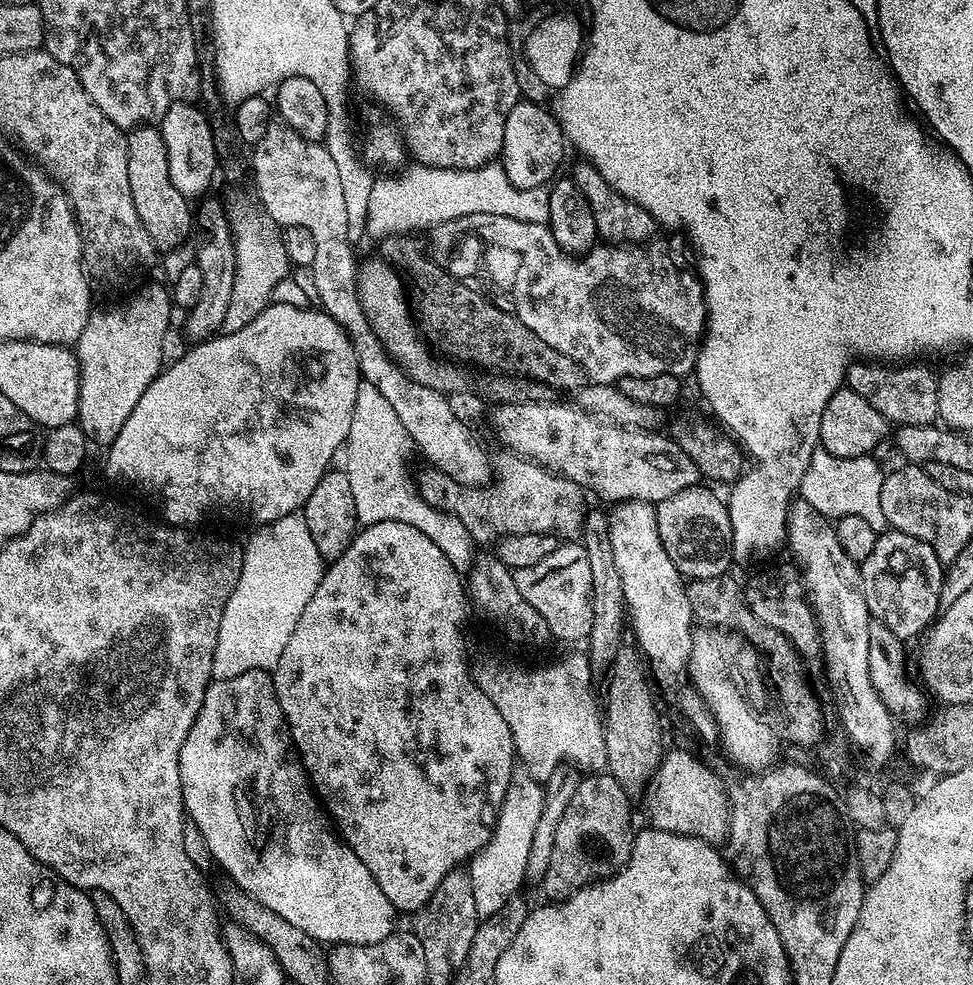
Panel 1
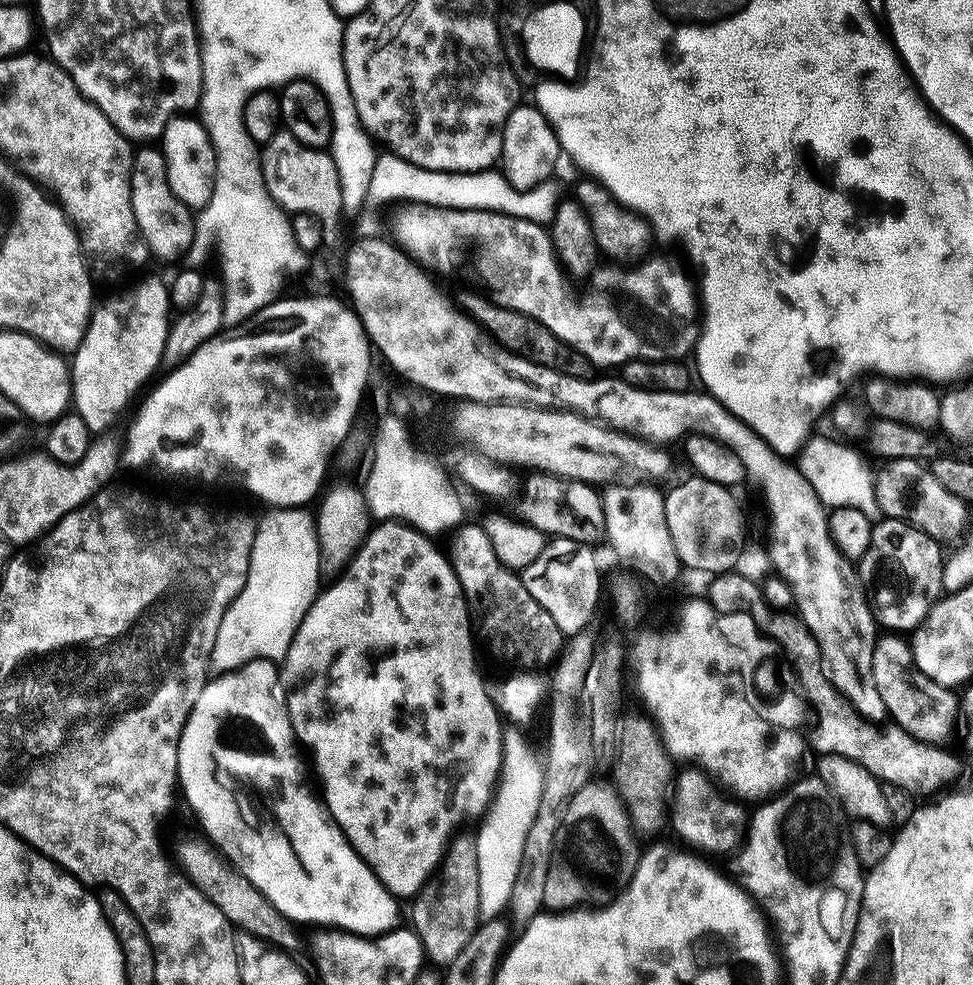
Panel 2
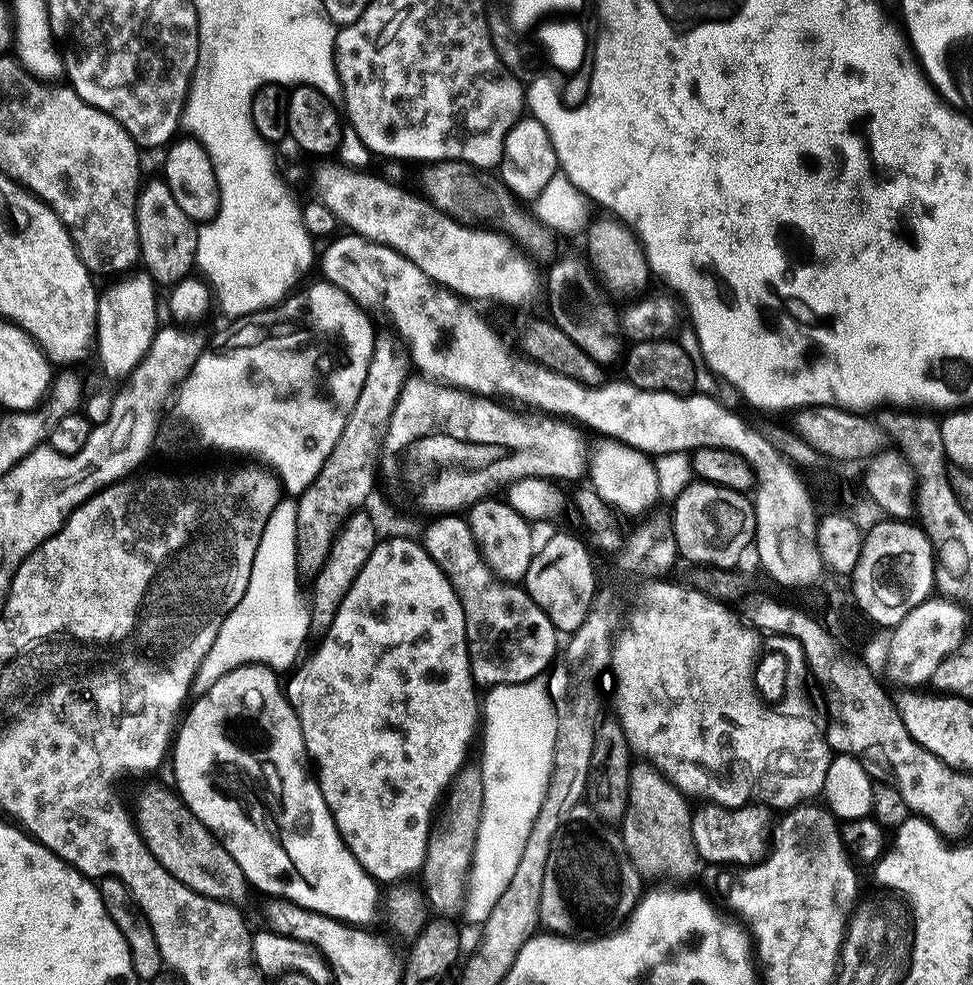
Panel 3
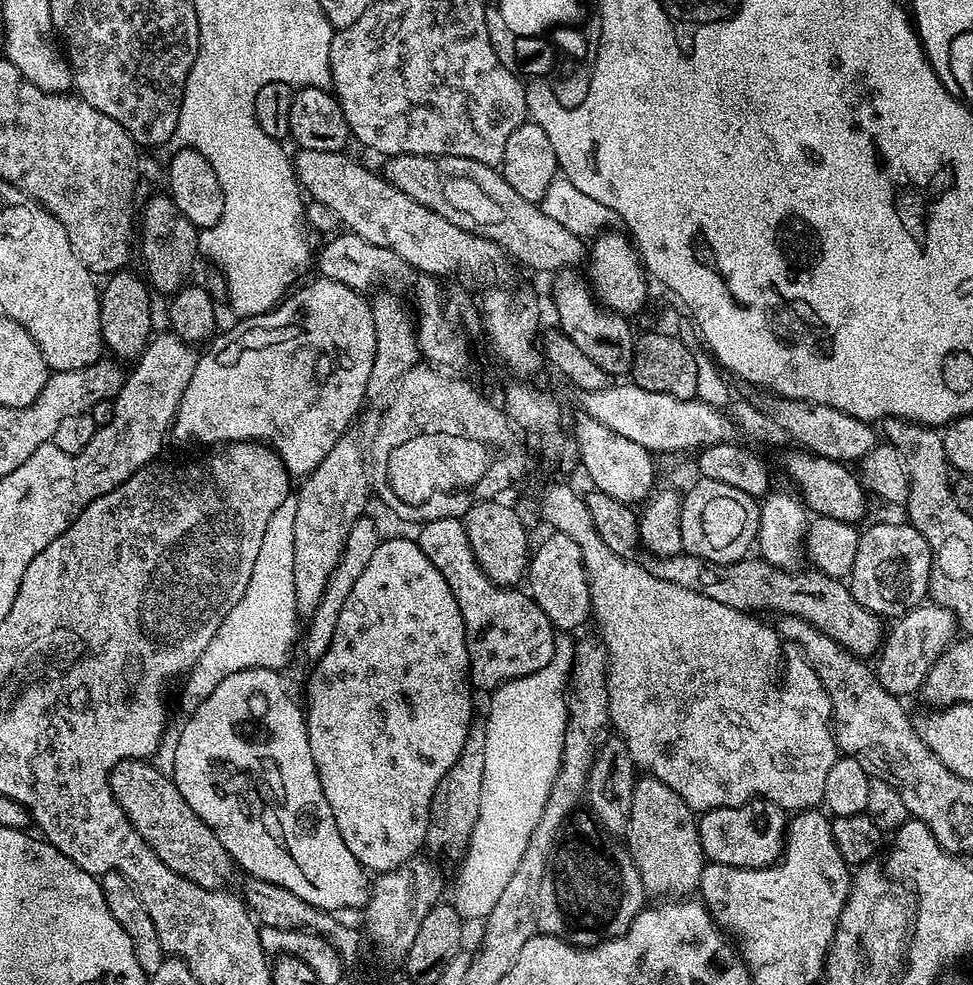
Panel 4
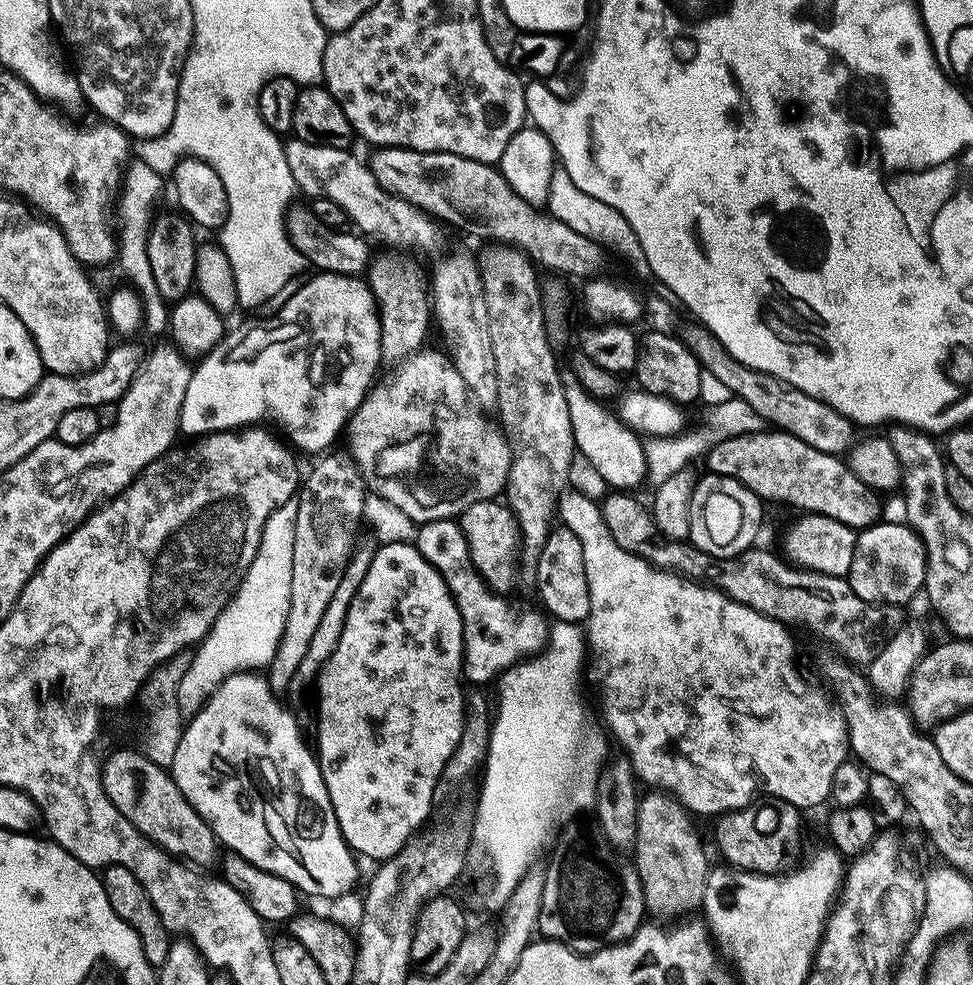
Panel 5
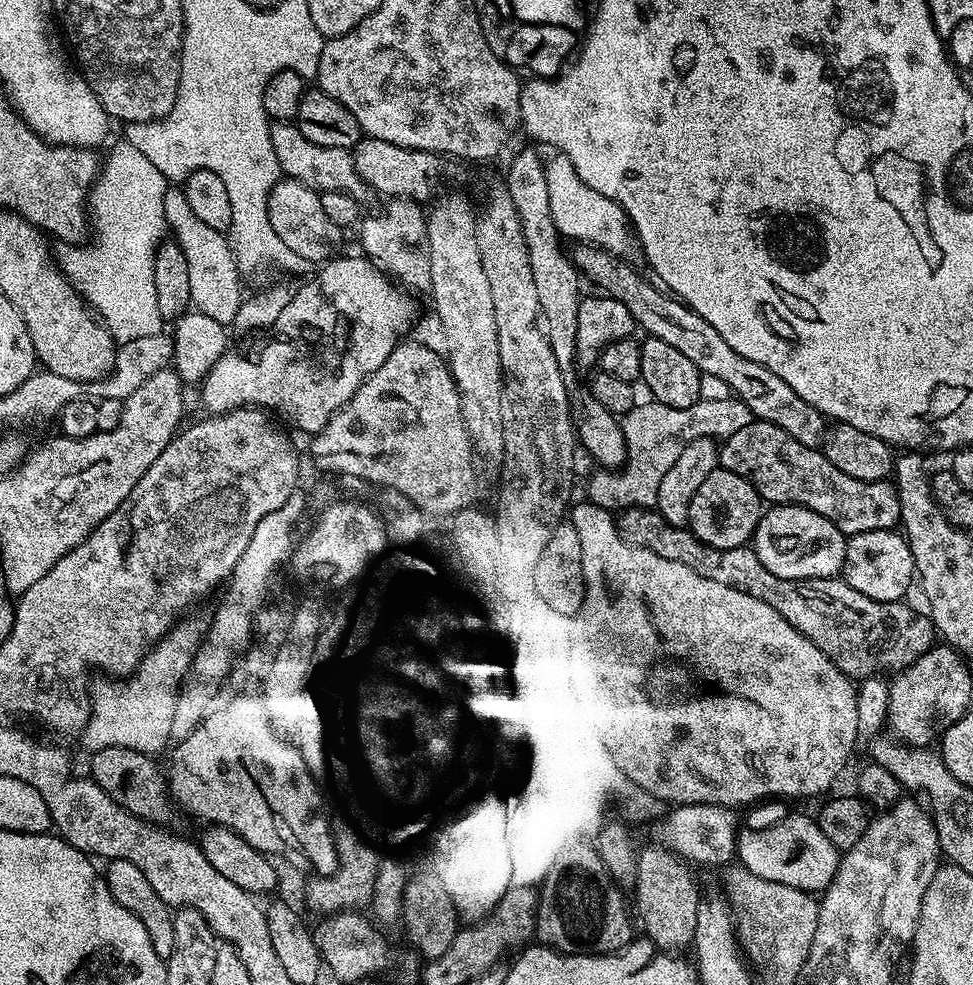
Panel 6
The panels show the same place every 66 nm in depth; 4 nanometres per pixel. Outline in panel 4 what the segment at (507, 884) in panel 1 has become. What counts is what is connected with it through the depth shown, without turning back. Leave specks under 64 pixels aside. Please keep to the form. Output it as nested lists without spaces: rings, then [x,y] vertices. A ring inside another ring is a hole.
[[[555,641],[553,658],[528,675],[507,679],[491,693],[492,705],[488,708],[488,733],[482,736],[486,754],[484,781],[480,783],[480,813],[472,835],[463,853],[464,865],[456,880],[456,912],[465,921],[483,921],[494,910],[494,902],[506,890],[506,884],[526,854],[526,846],[548,801],[556,776],[560,773],[560,755],[564,753],[564,733],[568,731],[568,705],[566,685],[572,671],[573,641]]]

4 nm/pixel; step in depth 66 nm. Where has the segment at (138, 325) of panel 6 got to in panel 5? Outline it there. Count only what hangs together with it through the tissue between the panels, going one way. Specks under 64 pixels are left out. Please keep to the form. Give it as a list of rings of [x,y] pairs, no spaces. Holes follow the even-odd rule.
[[[133,159],[125,167],[122,175],[122,187],[118,192],[120,200],[120,232],[118,231],[118,263],[120,268],[128,275],[127,283],[131,285],[140,303],[143,305],[143,327],[152,332],[165,331],[168,328],[170,315],[169,305],[158,294],[158,286],[154,286],[154,274],[150,274],[150,258],[146,254],[148,232],[152,229],[154,211],[152,207],[160,196],[161,173],[150,170],[146,162]]]

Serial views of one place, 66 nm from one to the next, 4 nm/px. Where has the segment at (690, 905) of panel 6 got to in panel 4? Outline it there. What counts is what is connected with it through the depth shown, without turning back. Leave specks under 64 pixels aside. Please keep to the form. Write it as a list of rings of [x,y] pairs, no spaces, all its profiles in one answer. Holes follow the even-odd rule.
[[[651,774],[641,775],[634,786],[634,802],[630,806],[626,847],[628,853],[632,855],[634,866],[642,878],[644,891],[649,897],[688,898],[699,889],[700,875],[706,867],[706,857],[704,848],[700,844],[697,813],[689,808],[682,797],[674,794],[674,790],[670,790],[670,786],[654,779]]]

